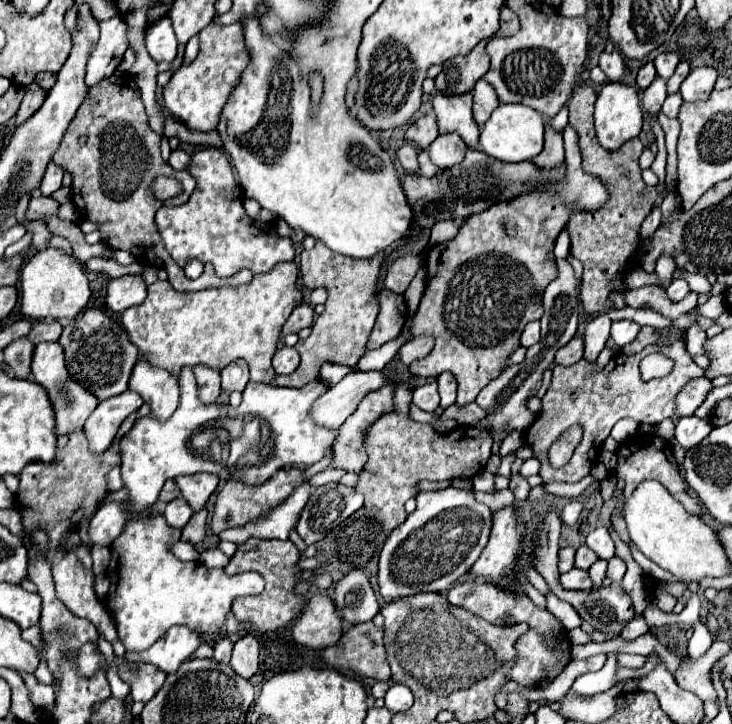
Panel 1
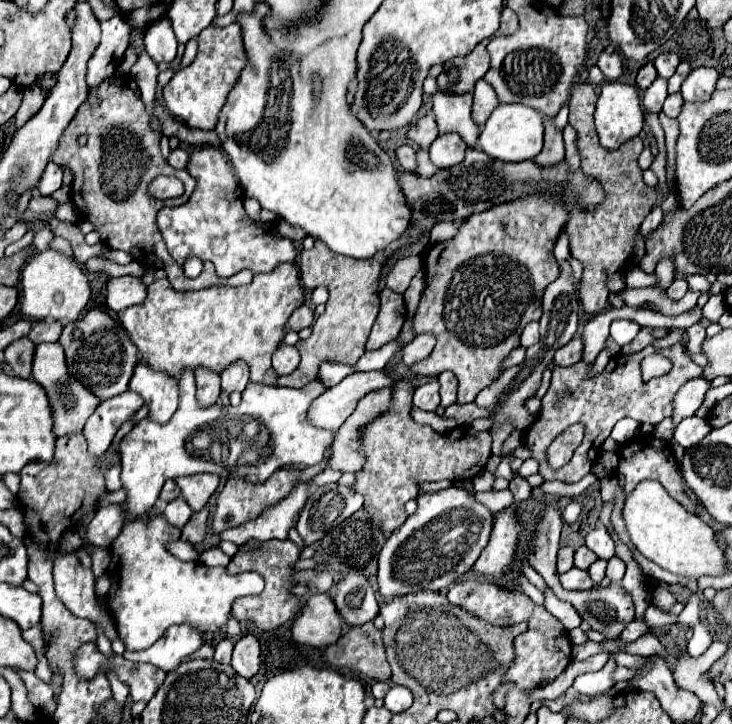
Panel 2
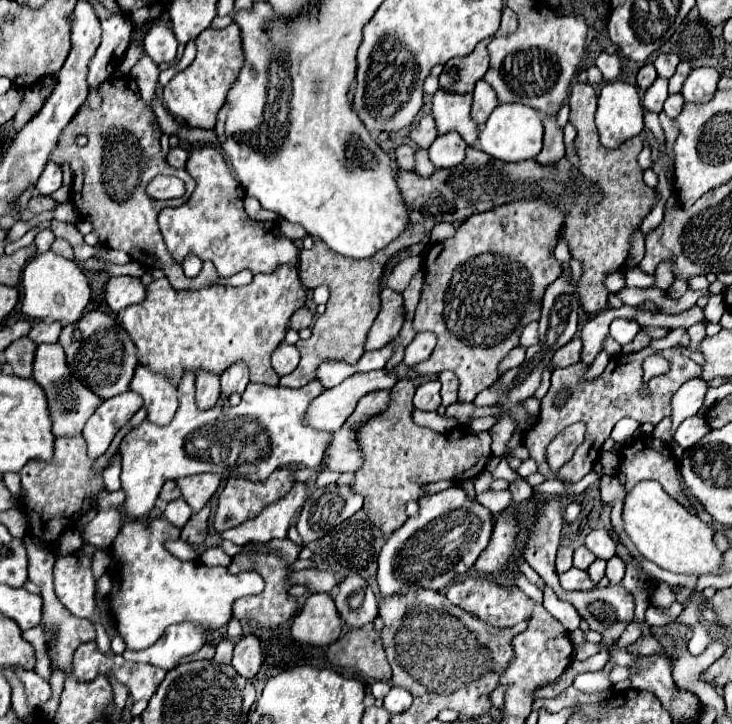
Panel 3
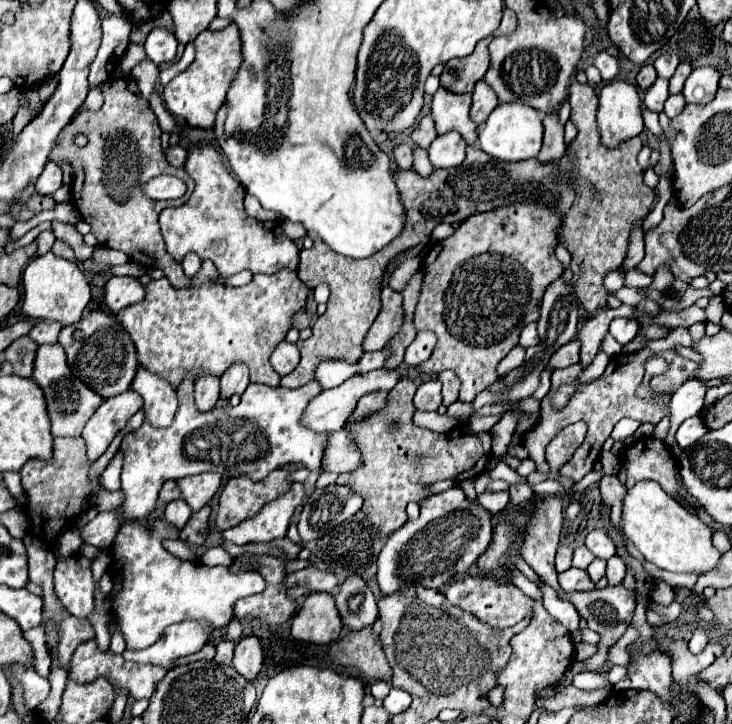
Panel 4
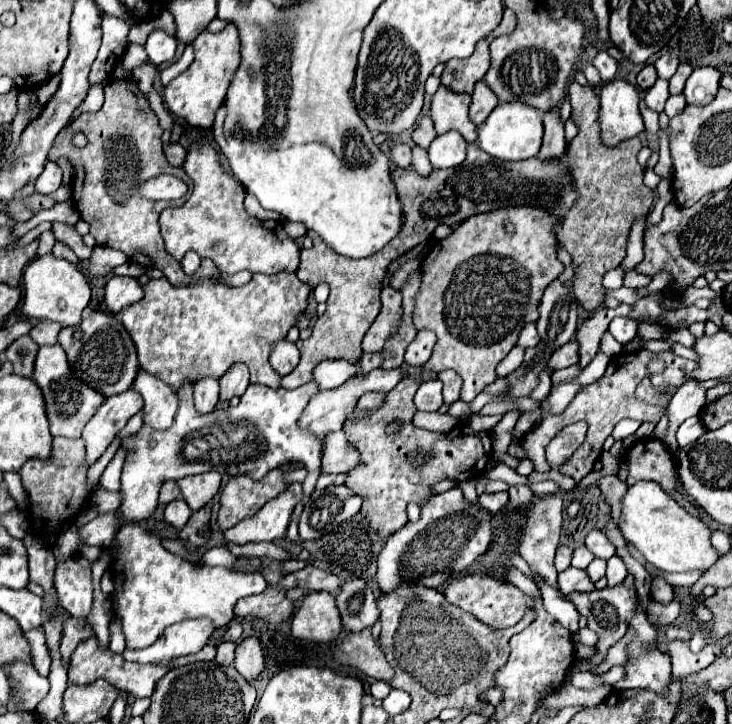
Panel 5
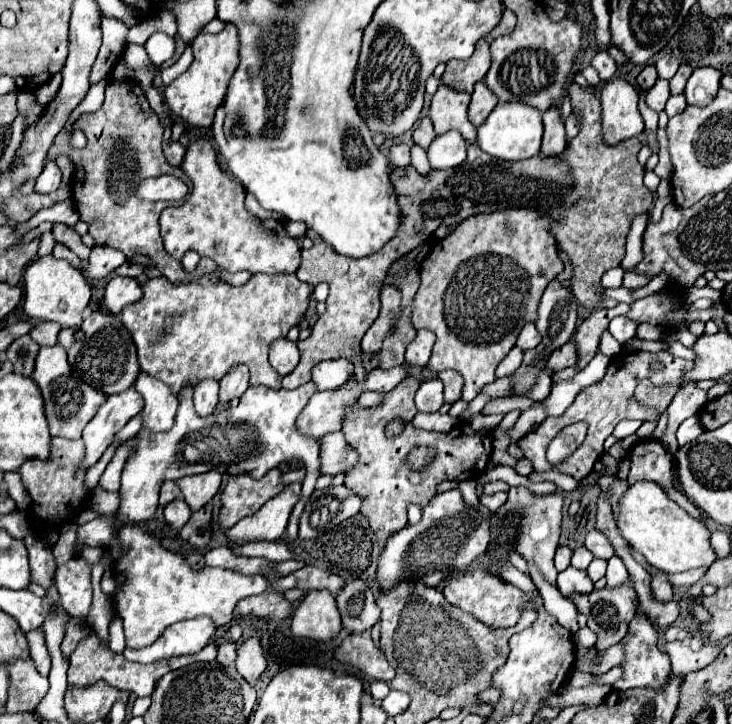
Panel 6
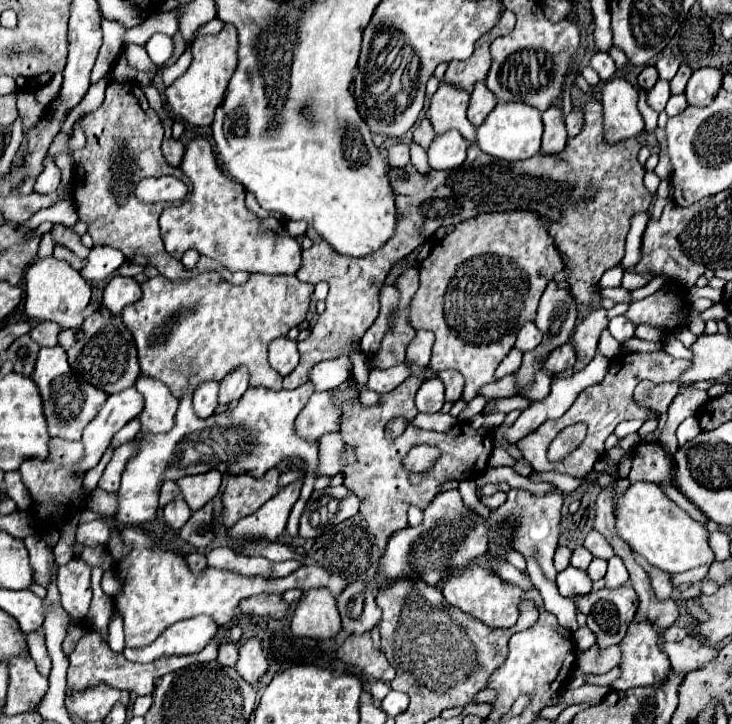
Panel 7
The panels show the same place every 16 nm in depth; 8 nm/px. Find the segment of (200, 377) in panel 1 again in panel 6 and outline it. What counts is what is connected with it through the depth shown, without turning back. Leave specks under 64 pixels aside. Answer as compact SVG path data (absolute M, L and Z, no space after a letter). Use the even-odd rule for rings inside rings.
M202 380L194 388L194 408L198 416L208 416L218 406L218 382L216 380Z

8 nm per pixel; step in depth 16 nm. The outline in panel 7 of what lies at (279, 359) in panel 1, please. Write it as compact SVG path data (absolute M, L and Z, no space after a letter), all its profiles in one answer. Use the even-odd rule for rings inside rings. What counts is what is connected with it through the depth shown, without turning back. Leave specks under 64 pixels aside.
M286 336L272 340L268 346L268 362L278 374L282 374L282 376L290 374L298 366L296 342L288 340Z

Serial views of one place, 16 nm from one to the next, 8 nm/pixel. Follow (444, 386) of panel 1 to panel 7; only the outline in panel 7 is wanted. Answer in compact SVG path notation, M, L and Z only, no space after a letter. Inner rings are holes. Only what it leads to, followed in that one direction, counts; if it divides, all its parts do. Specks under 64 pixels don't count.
M444 370L438 374L446 386L446 402L456 402L462 398L464 390L464 376L456 370Z

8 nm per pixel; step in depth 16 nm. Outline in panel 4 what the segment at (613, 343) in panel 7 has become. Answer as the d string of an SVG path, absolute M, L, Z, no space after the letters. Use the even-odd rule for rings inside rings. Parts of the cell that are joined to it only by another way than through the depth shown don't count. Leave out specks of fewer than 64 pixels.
M607 333L602 342L601 350L609 357L612 357L622 352L622 346L611 336L610 333Z

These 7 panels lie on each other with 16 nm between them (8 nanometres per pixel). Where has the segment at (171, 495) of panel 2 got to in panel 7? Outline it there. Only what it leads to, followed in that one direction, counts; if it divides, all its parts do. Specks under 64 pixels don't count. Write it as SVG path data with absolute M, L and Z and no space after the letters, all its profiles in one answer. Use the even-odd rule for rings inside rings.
M164 482L162 490L160 490L160 506L166 506L168 502L180 498L180 488L176 486L176 482Z

